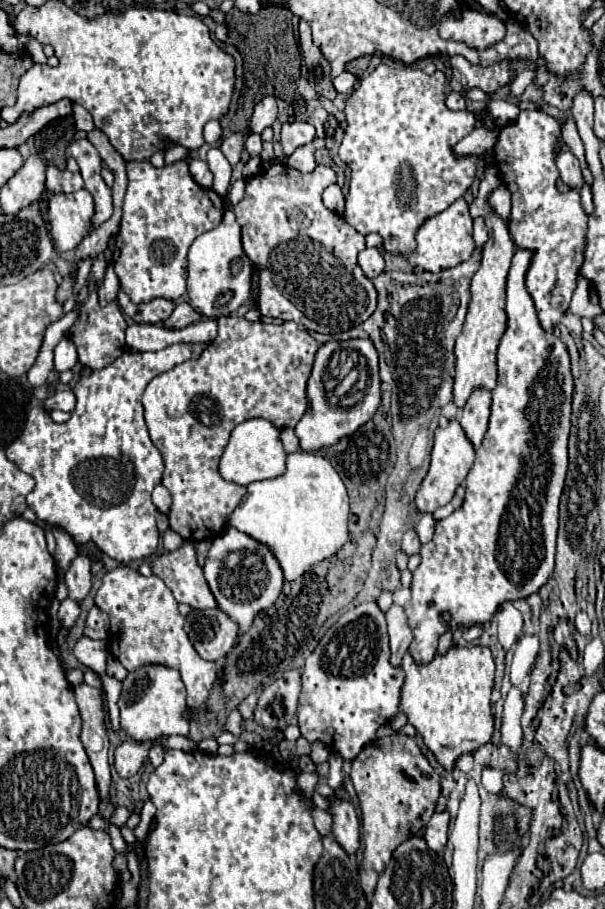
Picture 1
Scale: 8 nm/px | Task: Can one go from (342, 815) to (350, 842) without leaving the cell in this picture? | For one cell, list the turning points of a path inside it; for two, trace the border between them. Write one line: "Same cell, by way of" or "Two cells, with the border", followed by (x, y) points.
Same cell, by way of (341, 832)

